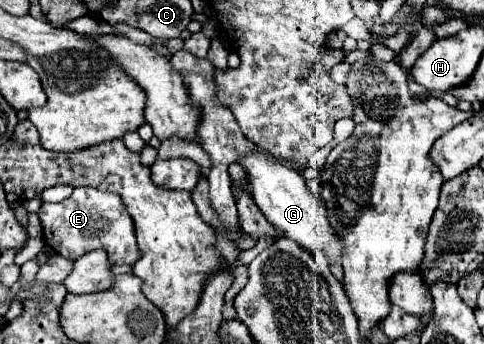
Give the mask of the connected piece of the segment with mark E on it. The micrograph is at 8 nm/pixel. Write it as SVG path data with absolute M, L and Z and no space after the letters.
M77 187L71 197L61 203L43 203L39 219L43 225L43 241L55 253L65 255L71 261L97 247L107 251L111 265L133 265L139 259L133 219L125 211L123 199L115 193L103 193L93 187Z

